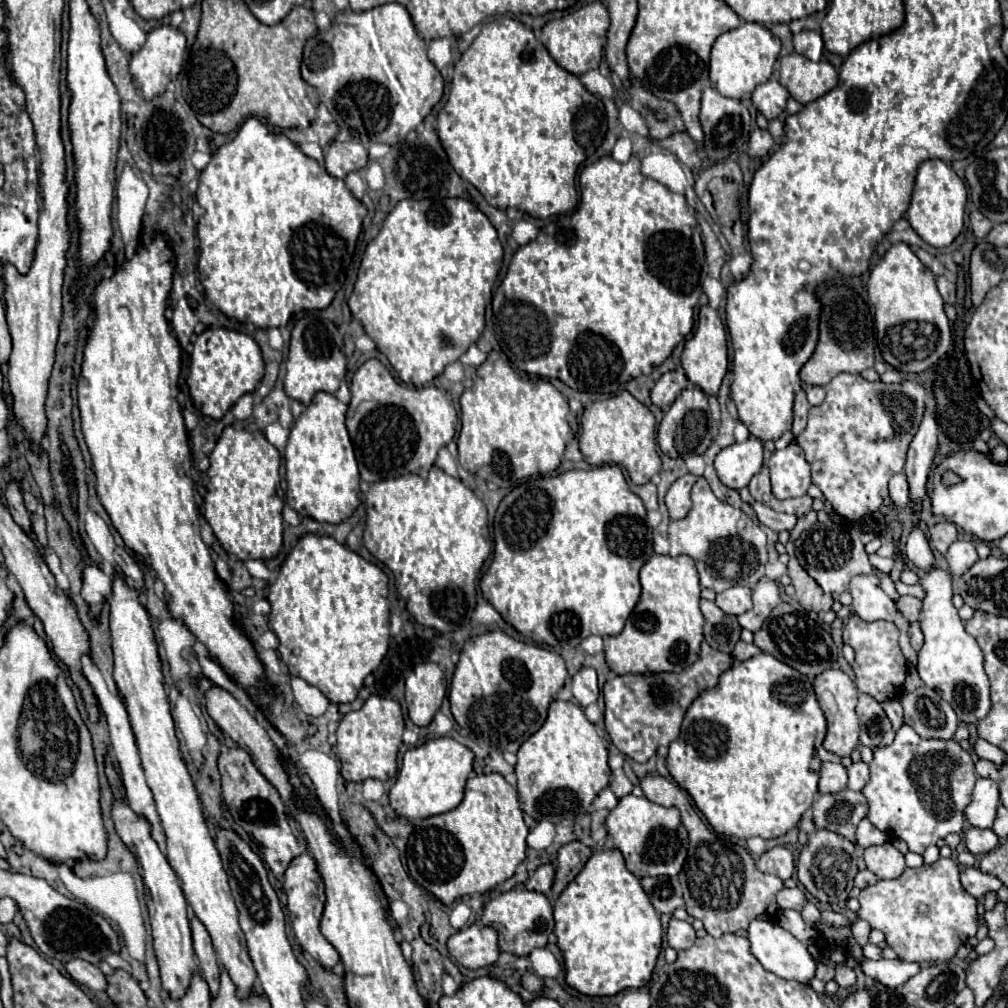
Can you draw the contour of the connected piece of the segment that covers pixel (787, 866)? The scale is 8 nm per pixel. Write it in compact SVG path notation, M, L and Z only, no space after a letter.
M774 846L766 854L758 858L758 870L778 876L780 880L788 880L794 874L794 856L784 846Z

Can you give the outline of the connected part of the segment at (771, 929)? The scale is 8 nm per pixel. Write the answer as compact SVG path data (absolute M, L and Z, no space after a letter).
M756 920L748 928L748 940L752 944L752 954L758 958L758 962L764 966L764 970L776 974L782 980L796 980L796 982L810 982L816 972L816 962L812 954L808 952L808 946L804 946L798 938L788 934L782 926L768 920Z

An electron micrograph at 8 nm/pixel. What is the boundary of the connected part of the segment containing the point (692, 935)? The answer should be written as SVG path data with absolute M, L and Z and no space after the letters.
M672 918L670 924L668 924L666 938L668 938L668 946L670 948L686 950L686 948L690 948L696 942L696 932L694 932L694 928L688 922Z

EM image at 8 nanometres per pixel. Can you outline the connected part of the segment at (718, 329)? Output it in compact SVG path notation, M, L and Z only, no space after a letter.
M702 306L698 312L698 328L690 340L686 340L682 350L682 368L690 382L700 386L706 394L718 394L720 382L728 370L728 348L726 348L726 330L718 316L718 310L712 306Z

